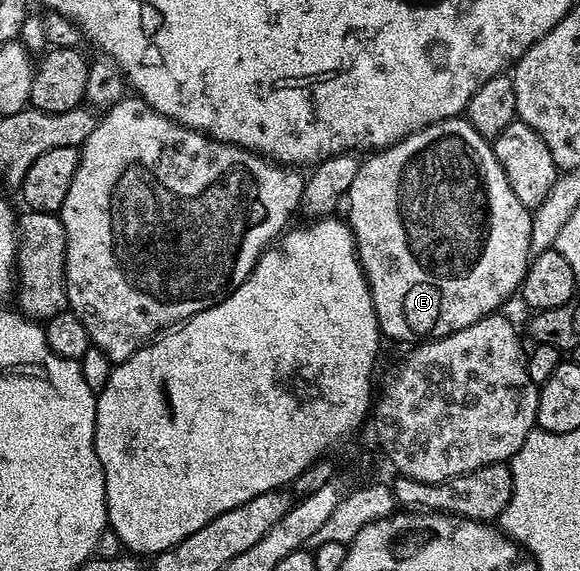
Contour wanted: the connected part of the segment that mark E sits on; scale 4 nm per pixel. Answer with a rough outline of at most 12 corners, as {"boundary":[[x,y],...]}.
{"boundary":[[465,117],[348,192],[387,339],[519,293],[532,214]]}

